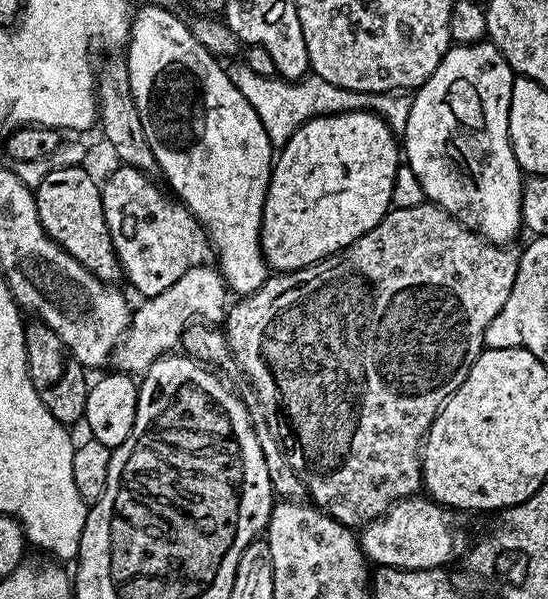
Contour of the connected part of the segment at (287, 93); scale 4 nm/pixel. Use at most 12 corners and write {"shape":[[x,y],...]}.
{"shape":[[226,72],[274,148],[310,119],[369,110],[402,136],[408,94],[338,88],[313,74]]}

